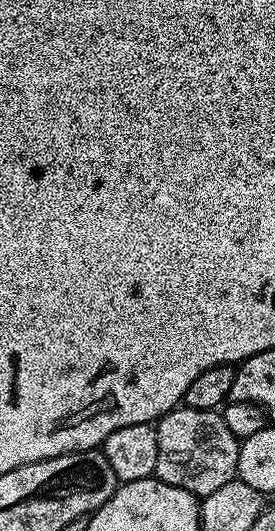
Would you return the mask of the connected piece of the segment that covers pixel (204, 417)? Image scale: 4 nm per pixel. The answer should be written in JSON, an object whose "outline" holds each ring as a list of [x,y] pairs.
{"outline":[[[182,405],[176,410],[170,410],[156,423],[157,439],[159,440],[159,460],[157,461],[156,477],[171,484],[175,488],[183,488],[187,492],[204,496],[223,488],[223,484],[237,478],[237,465],[241,442],[227,428],[224,417],[217,410],[196,410],[190,406]]]}

